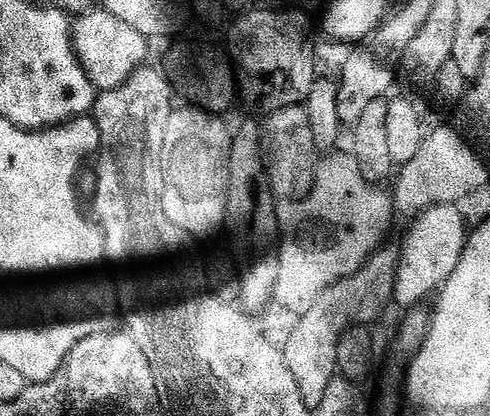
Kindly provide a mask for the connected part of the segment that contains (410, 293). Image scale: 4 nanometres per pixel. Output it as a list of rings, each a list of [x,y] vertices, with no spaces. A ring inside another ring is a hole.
[[[454,205],[433,207],[423,212],[410,227],[415,238],[405,238],[402,243],[399,269],[395,276],[396,303],[400,302],[406,308],[418,307],[422,303],[419,301],[427,297],[430,299],[457,268],[469,237],[469,226],[463,223],[457,211]]]

